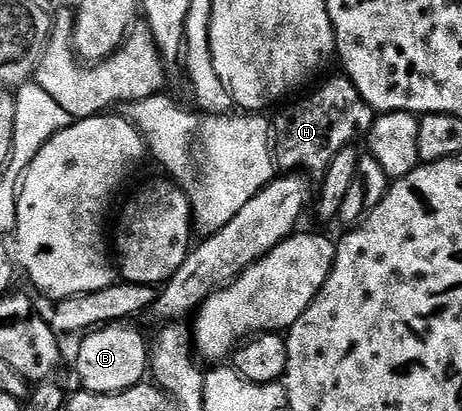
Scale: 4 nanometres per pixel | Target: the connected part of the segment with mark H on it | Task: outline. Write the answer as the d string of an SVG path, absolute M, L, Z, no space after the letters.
M338 74L327 80L316 92L296 102L292 108L284 107L279 117L273 120L273 155L275 163L284 173L306 174L326 172L332 158L342 148L371 131L373 110L361 98L354 82L346 75Z

